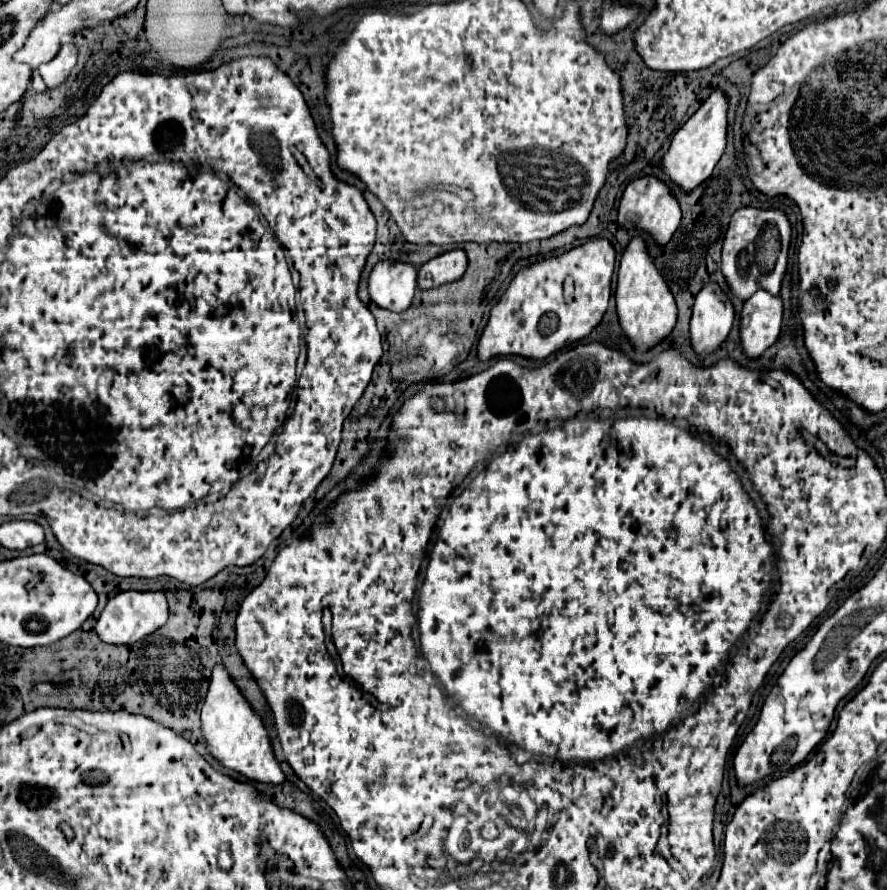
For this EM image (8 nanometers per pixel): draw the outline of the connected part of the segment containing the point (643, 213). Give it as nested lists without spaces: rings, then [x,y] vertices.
[[[641,177],[637,181],[631,181],[621,197],[617,225],[619,229],[637,229],[653,237],[657,245],[665,245],[673,233],[677,231],[681,221],[681,209],[677,199],[669,193],[667,185],[659,181],[657,177]]]

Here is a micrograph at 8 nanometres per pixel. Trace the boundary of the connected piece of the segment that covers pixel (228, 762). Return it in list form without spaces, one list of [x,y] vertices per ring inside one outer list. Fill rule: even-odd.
[[[217,663],[213,669],[209,693],[201,709],[201,737],[211,757],[217,759],[225,769],[237,771],[249,781],[271,785],[281,785],[285,781],[285,775],[273,757],[269,735],[261,723],[261,717],[251,709],[221,663]]]

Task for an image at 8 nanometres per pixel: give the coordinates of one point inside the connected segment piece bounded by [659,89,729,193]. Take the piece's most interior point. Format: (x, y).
(698, 145)

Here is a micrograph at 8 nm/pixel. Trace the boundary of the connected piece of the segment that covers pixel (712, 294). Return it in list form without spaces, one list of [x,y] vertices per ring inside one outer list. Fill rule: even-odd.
[[[717,283],[705,285],[693,305],[689,339],[697,355],[713,353],[729,335],[733,325],[733,305]]]

